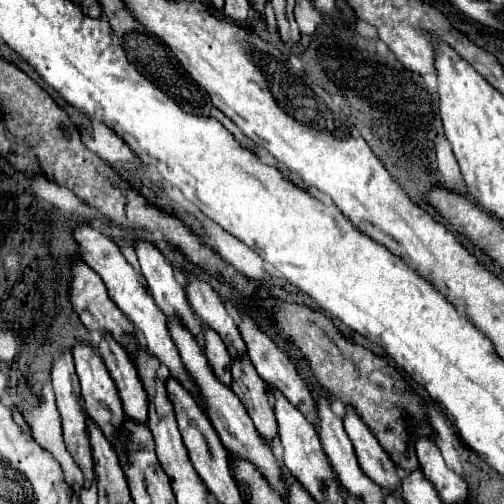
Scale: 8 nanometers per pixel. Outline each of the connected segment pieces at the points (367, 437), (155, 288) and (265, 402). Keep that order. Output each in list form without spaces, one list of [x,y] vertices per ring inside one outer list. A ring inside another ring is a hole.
[[[347,404],[345,410],[347,412],[343,418],[343,424],[345,424],[345,432],[347,432],[349,440],[353,442],[359,466],[375,484],[379,484],[385,490],[395,492],[401,482],[399,476],[395,474],[395,464],[389,460],[387,452],[381,448],[381,444],[371,434],[371,430],[363,424],[363,420],[355,412],[355,408],[351,404]]]
[[[133,238],[133,248],[135,248],[135,254],[139,258],[139,266],[141,266],[141,272],[147,280],[147,286],[149,286],[149,292],[155,300],[155,304],[167,314],[179,314],[185,322],[185,326],[197,336],[199,332],[203,332],[201,328],[201,322],[195,320],[193,316],[193,310],[187,302],[187,296],[185,296],[185,290],[183,290],[183,284],[175,280],[173,276],[173,268],[171,264],[163,258],[163,254],[147,240],[137,240]]]
[[[233,360],[231,366],[231,390],[239,396],[243,406],[247,408],[257,432],[265,440],[273,440],[277,434],[277,420],[273,414],[273,406],[267,394],[267,382],[255,372],[251,360]]]

